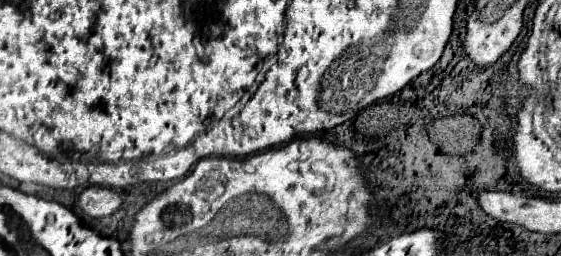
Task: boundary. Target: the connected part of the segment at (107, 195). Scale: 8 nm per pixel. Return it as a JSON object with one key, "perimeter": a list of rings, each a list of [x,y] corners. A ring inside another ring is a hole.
{"perimeter":[[[92,186],[92,188],[86,188],[80,194],[78,204],[80,204],[80,208],[82,208],[82,212],[86,216],[102,218],[102,216],[114,214],[122,206],[122,198],[114,190],[110,190],[110,188]]]}

